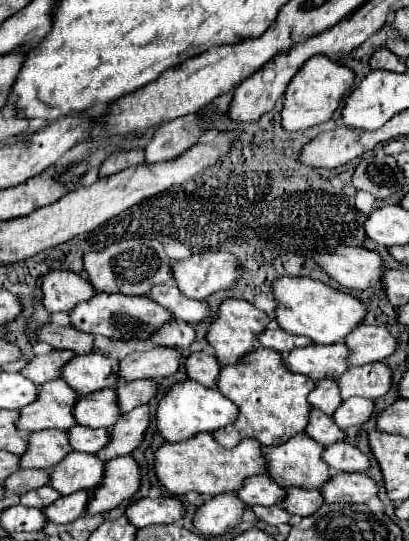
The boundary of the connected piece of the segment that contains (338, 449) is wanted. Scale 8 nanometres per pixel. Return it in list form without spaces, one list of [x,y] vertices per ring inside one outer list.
[[[347,442],[325,446],[321,458],[331,468],[331,472],[365,472],[369,466],[369,458]]]

